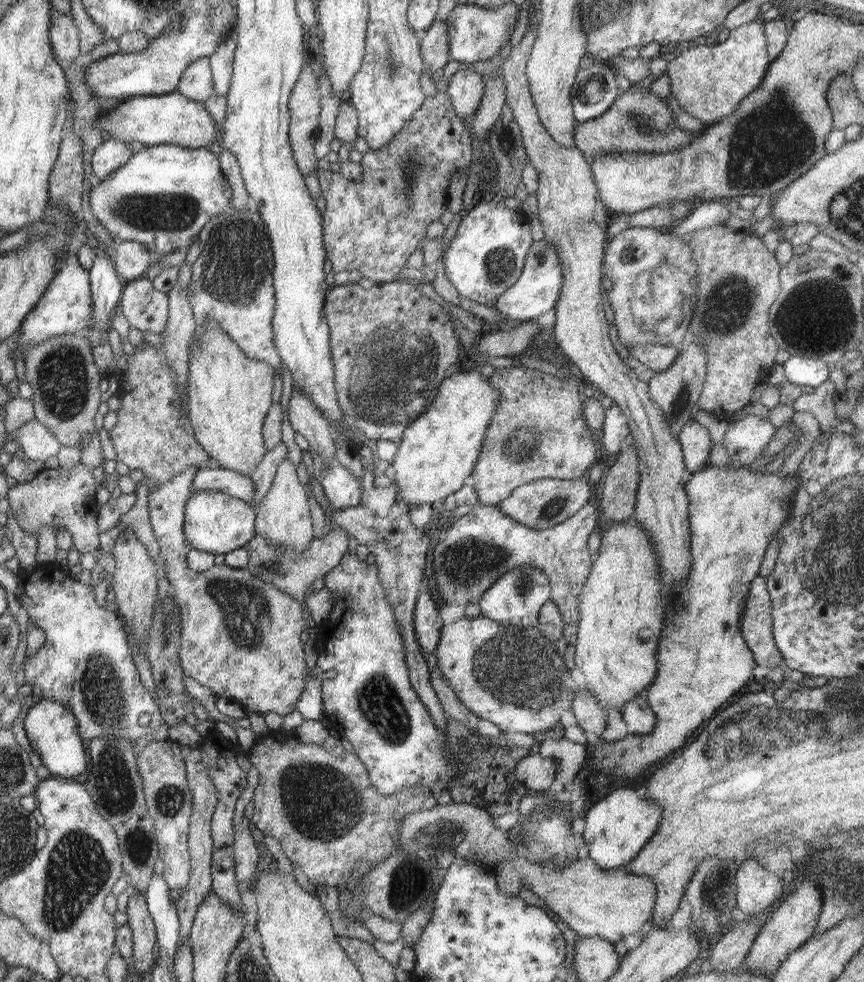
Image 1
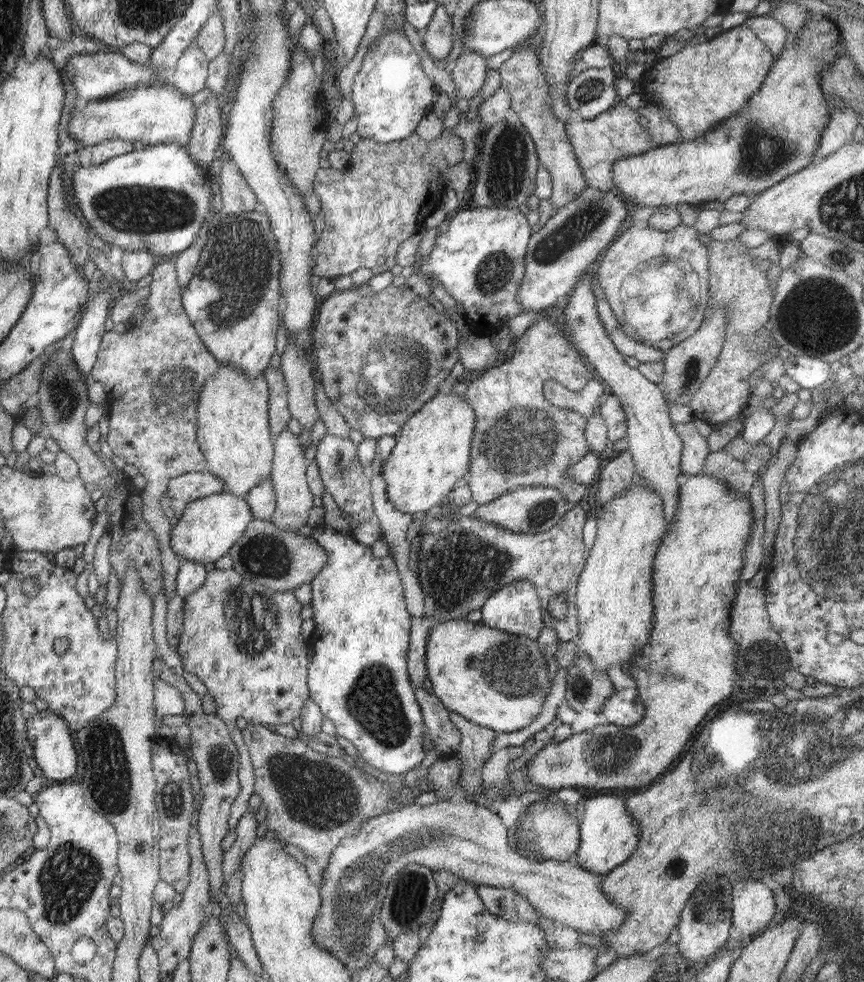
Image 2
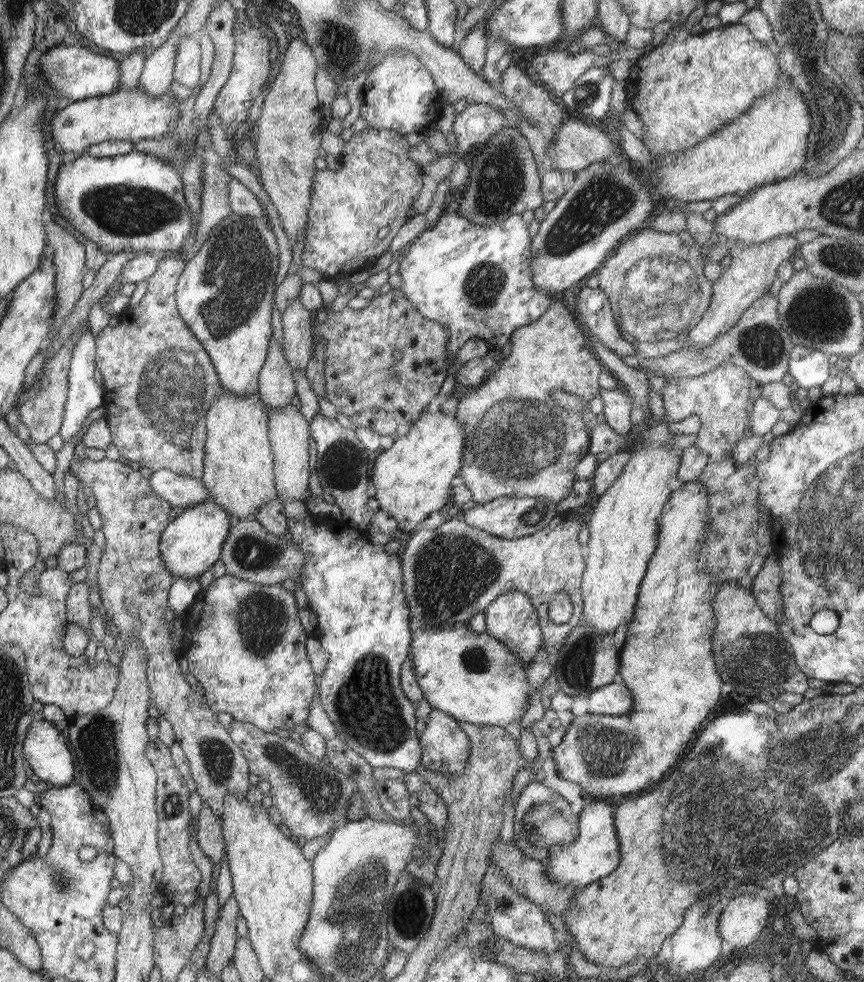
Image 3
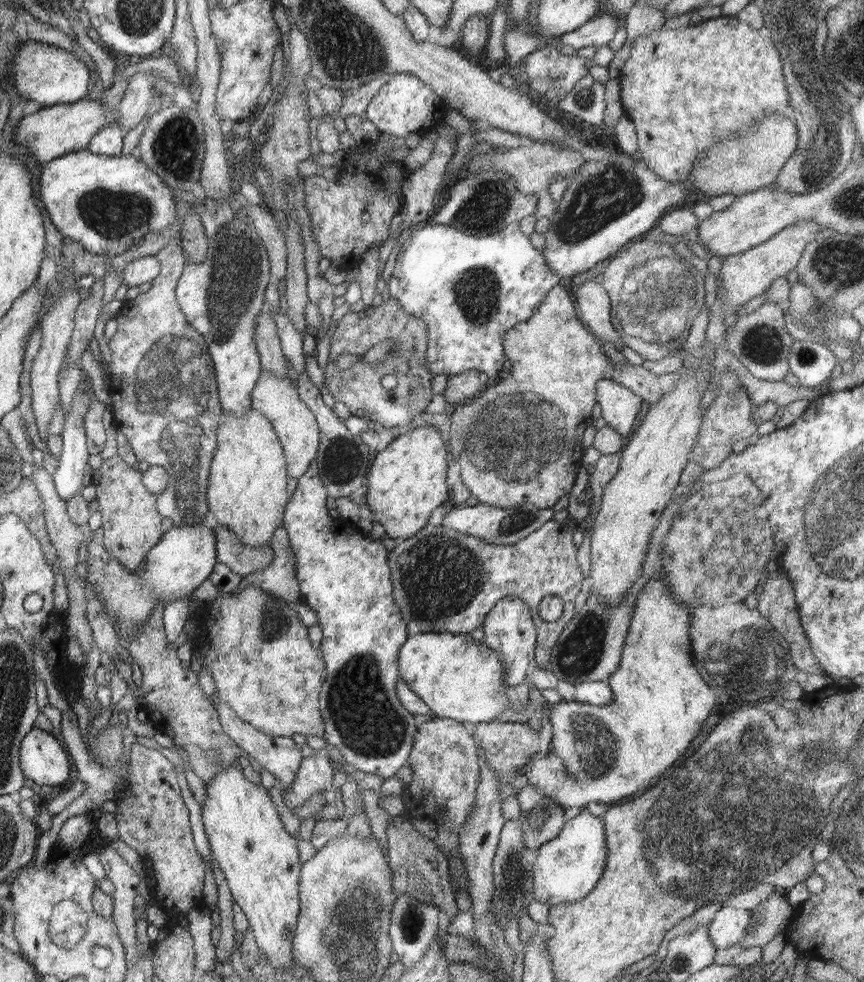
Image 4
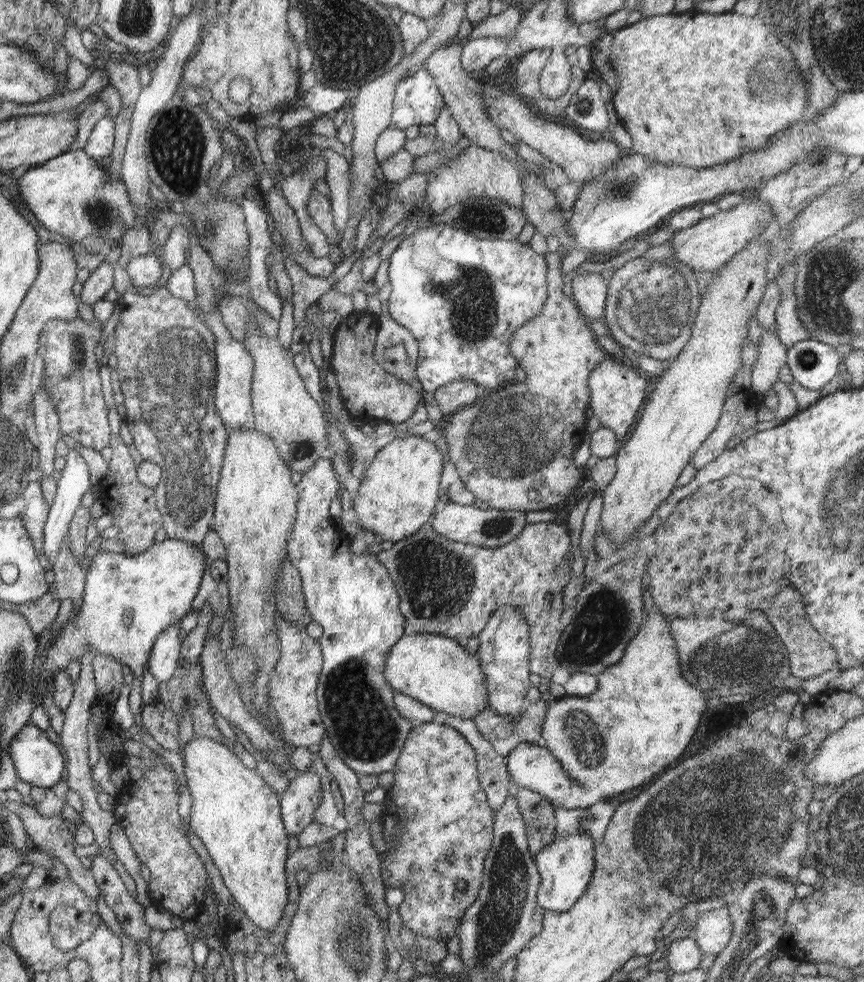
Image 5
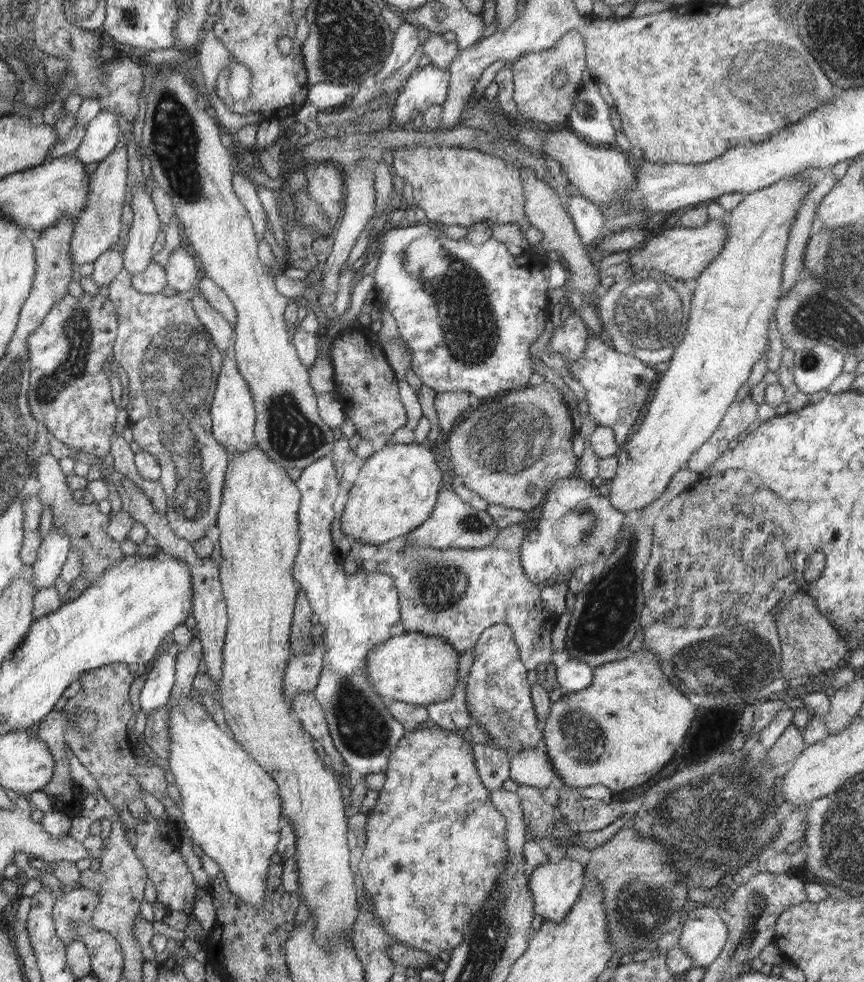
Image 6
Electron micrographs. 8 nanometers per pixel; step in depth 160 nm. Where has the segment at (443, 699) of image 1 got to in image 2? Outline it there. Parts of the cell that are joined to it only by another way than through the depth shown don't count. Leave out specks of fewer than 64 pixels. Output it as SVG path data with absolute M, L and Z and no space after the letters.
M449 712L451 722L461 732L461 743L456 755L461 764L459 788L463 796L477 794L483 790L482 768L487 758L493 754L493 742L497 732L466 720L466 718Z

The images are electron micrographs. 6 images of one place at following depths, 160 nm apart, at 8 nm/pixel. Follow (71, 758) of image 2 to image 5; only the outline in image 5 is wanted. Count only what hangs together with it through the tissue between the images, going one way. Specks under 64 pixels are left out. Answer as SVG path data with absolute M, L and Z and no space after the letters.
M26 726L10 744L12 762L20 780L31 786L50 789L64 776L61 748L36 726Z

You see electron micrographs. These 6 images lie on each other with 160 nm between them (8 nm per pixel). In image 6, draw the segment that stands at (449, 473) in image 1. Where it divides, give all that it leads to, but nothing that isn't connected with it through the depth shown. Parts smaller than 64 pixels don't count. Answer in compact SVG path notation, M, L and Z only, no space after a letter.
M391 441L381 450L372 452L365 460L357 479L349 491L349 499L341 516L341 530L351 541L382 545L397 536L406 536L428 520L437 503L442 483L451 476L441 466L435 446L427 447L416 442L400 444Z

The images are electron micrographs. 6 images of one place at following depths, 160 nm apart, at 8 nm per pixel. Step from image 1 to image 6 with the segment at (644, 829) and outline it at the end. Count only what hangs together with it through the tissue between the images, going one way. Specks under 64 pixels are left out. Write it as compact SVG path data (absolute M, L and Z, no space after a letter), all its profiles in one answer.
M559 854L548 856L540 866L529 870L528 886L533 898L534 914L544 921L560 922L579 897L585 882L586 868L574 859L564 859Z

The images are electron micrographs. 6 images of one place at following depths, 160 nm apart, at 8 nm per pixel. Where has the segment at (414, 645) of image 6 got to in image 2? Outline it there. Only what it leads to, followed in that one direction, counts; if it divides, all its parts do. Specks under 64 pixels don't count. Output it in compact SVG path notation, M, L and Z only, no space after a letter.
M457 619L436 624L429 629L426 644L427 678L432 682L433 694L451 712L497 733L511 733L530 726L542 712L542 704L550 692L546 657L540 652L537 641L527 636L508 634L489 628L480 622Z

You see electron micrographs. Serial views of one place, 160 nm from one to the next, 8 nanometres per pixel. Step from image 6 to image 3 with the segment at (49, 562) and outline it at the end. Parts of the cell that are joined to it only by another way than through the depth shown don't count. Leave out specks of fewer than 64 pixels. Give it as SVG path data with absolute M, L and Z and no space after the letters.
M87 328L87 331L79 338L76 348L72 353L72 360L69 366L68 375L68 396L63 413L63 423L59 430L59 435L64 442L70 442L71 438L77 436L80 429L84 426L88 414L103 406L103 388L98 386L94 372L96 372L96 345L94 334Z

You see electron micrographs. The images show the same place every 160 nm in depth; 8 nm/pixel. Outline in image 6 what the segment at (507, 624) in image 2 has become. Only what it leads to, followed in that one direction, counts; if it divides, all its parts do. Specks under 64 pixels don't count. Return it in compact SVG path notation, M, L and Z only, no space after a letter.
M502 623L488 627L480 635L474 646L474 662L468 673L465 693L468 713L474 719L476 725L480 725L491 738L491 746L502 750L512 748L514 752L522 752L525 748L536 748L538 742L543 738L543 732L538 728L538 716L531 695L531 685L526 679L527 666L520 661L520 651L516 647L513 632L508 625Z

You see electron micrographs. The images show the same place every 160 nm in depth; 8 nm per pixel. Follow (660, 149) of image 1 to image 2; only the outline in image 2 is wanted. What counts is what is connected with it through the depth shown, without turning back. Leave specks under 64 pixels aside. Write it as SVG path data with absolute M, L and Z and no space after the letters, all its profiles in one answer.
M619 98L610 111L592 120L568 121L565 124L565 132L568 134L570 145L574 147L578 165L582 169L590 168L592 164L598 164L598 162L616 163L620 158L642 154L652 148L646 131L640 126L640 108L632 110Z

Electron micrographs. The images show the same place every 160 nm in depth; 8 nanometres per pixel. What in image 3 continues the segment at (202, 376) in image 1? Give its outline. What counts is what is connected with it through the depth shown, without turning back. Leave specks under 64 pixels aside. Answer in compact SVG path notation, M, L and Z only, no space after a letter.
M223 391L223 394L209 408L205 415L208 437L206 442L206 457L203 476L200 478L207 491L211 494L210 498L234 520L243 521L252 519L260 510L263 504L278 498L278 489L274 482L274 455L272 452L269 437L268 415L263 409L259 393L250 396L236 396L230 391Z

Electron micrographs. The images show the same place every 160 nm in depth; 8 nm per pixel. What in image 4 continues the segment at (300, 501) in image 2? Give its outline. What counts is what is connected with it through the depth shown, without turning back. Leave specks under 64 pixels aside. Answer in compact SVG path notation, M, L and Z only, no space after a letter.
M262 370L251 394L251 408L262 413L274 427L285 454L288 476L300 478L316 458L321 443L320 429L314 413L304 404L290 378L280 380L276 375Z

